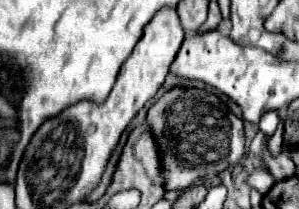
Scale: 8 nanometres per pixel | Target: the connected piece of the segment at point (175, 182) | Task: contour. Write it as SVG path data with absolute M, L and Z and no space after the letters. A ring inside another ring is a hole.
M176 87L160 97L146 117L146 125L156 141L160 155L160 175L166 189L186 189L200 177L218 175L240 163L246 137L244 123L214 93L196 87Z

